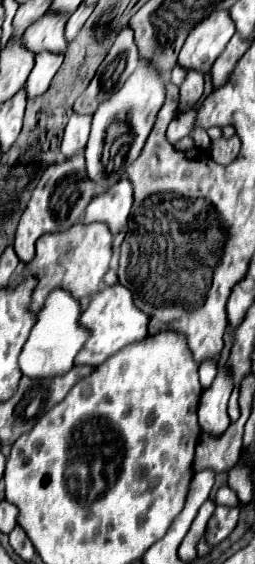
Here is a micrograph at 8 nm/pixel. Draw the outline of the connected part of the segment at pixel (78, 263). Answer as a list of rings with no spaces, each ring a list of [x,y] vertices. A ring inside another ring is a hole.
[[[99,221],[75,223],[67,231],[41,235],[41,239],[37,241],[37,255],[33,257],[31,265],[25,269],[25,273],[35,273],[39,277],[39,285],[33,293],[35,313],[39,313],[47,295],[55,287],[65,287],[67,291],[73,291],[77,299],[97,293],[103,275],[109,271],[111,257],[113,257],[113,233],[109,231],[107,223],[99,223]]]

